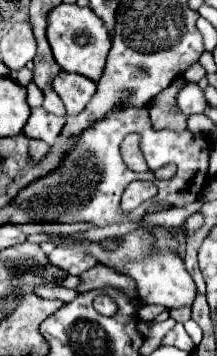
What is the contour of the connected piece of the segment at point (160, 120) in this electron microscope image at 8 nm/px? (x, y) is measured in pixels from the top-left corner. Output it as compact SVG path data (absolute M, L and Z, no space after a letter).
M182 78L174 80L168 88L164 88L164 92L160 92L160 96L154 96L148 102L148 112L154 130L172 128L176 132L182 132L186 128L186 114L176 104L176 96L182 88L182 82L184 82Z

